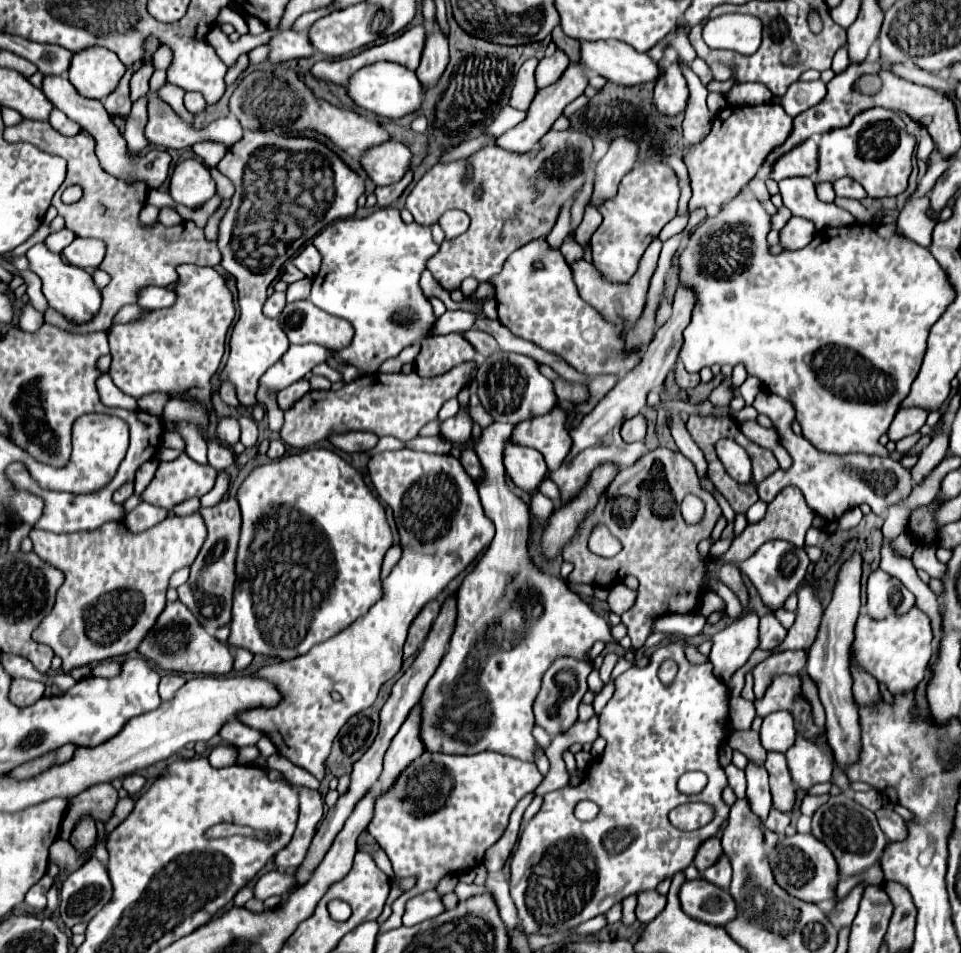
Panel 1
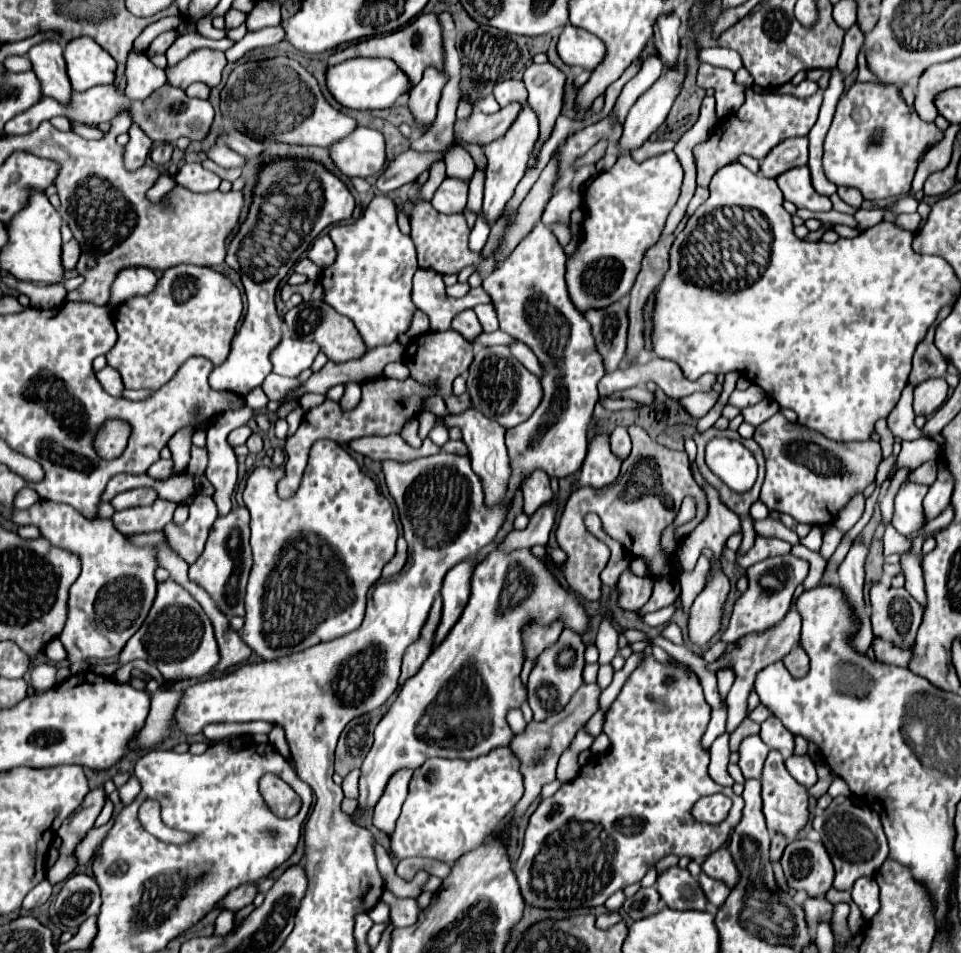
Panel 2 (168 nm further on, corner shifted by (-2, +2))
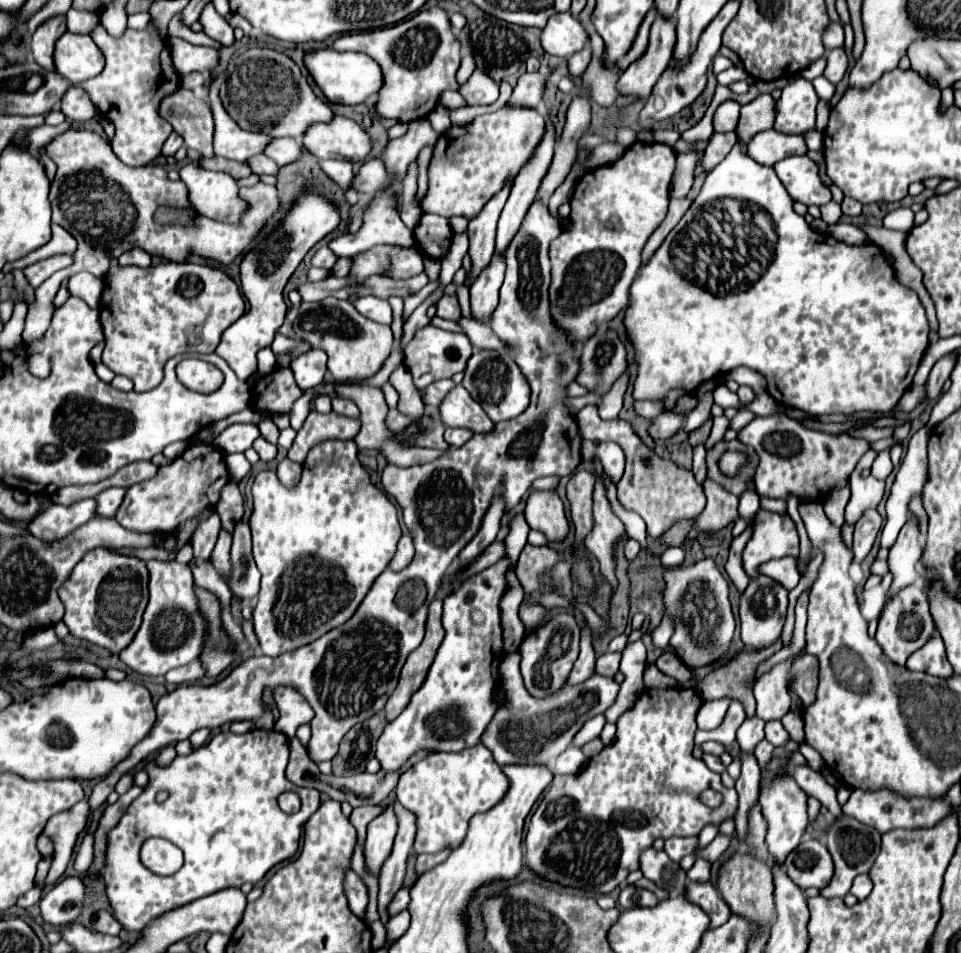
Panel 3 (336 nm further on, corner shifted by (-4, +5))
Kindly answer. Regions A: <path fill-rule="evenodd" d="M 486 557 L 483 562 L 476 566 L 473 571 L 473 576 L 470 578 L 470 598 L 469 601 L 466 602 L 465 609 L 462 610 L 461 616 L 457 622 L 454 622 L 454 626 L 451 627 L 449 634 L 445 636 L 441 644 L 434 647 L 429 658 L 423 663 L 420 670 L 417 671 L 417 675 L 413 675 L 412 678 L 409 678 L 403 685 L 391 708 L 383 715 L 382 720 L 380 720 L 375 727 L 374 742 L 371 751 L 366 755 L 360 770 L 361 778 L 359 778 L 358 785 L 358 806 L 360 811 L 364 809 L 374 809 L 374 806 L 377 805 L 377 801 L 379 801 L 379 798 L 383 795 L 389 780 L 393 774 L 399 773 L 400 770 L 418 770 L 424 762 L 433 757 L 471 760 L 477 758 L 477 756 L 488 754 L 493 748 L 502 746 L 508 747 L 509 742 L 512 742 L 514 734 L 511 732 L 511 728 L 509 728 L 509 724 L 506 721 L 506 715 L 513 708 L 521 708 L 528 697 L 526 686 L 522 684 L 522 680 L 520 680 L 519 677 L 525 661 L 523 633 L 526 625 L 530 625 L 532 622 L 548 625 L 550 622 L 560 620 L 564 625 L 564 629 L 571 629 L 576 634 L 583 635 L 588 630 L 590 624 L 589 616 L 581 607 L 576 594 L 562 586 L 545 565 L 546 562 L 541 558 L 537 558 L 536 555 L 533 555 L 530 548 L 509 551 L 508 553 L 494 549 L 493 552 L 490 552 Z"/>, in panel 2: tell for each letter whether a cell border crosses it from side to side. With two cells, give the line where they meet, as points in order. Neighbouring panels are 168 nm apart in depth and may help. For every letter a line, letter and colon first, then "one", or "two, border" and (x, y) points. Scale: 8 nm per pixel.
A: one

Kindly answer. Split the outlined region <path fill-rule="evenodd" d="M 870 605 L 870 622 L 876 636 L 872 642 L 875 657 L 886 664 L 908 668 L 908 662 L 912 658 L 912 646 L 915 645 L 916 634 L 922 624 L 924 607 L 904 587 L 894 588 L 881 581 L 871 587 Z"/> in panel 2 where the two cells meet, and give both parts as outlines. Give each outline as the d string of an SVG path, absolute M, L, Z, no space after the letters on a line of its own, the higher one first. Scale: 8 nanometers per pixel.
M881 581L871 587L870 605L872 611L870 622L876 638L888 640L903 651L912 649L912 646L915 645L919 625L922 624L924 607L918 604L918 601L910 596L904 587L894 588Z
M875 638L872 642L873 651L875 651L875 657L877 660L889 665L902 666L902 668L908 668L908 662L912 658L912 649L903 651L898 646L895 646L892 642Z

